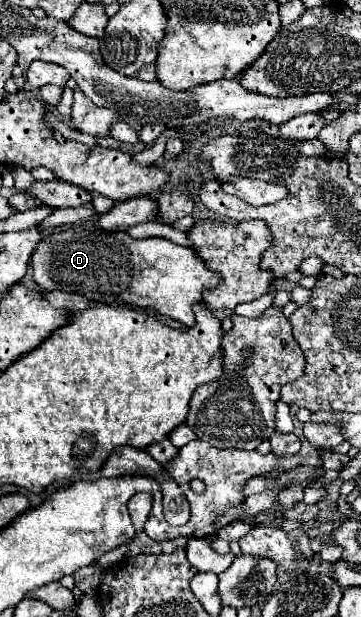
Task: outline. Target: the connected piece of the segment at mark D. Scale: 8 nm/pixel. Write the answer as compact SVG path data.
M67 224L49 232L47 238L37 244L31 256L31 272L35 284L41 290L63 290L81 294L89 300L105 300L111 304L129 302L141 308L155 308L157 312L171 316L173 320L179 320L187 326L195 324L191 306L195 302L201 302L201 292L221 282L221 276L207 270L203 260L197 258L197 254L187 246L179 246L157 236L135 240L133 236L129 236L129 232L107 232L101 228L85 228L81 224Z

